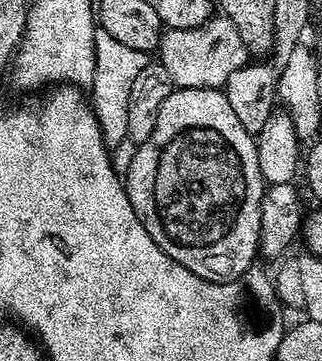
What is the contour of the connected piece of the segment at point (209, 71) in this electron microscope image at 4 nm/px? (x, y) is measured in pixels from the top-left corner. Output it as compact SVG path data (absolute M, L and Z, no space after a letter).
M212 16L204 26L197 28L164 29L157 51L158 65L169 72L172 83L179 88L218 90L231 81L233 72L248 65L249 55L237 28L222 16Z

